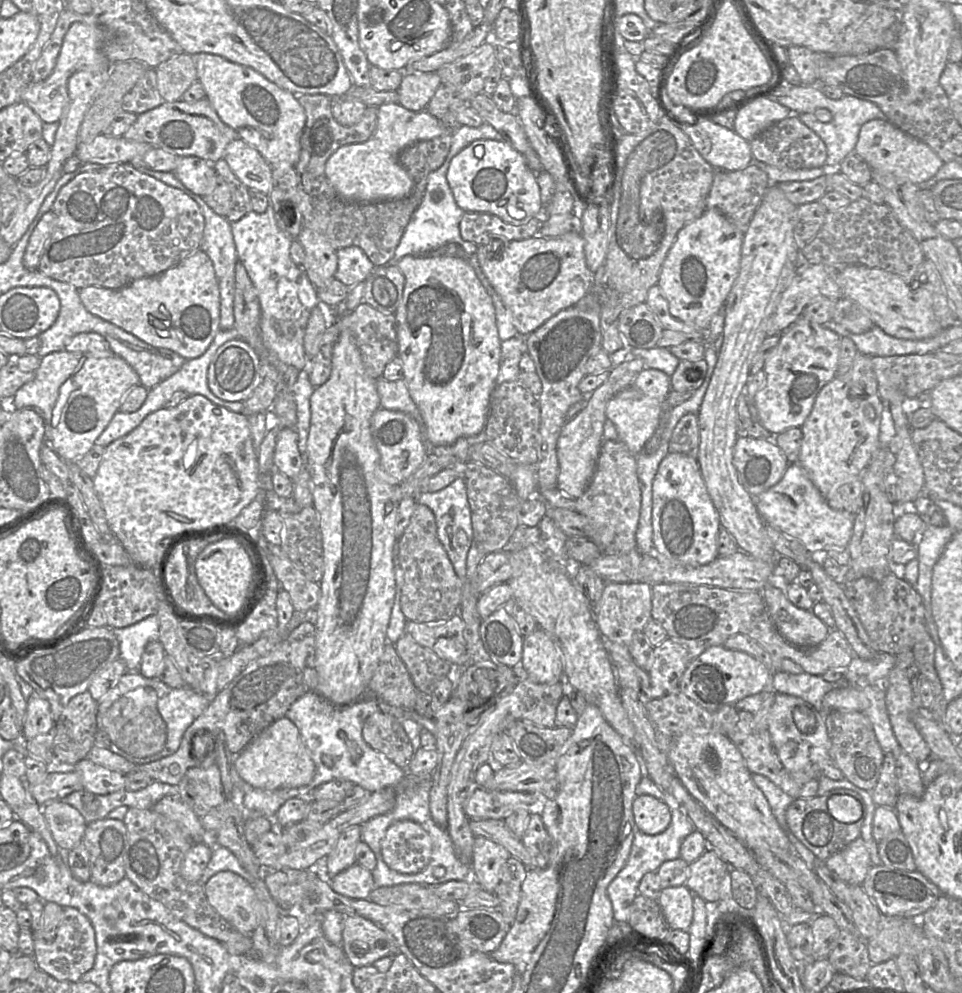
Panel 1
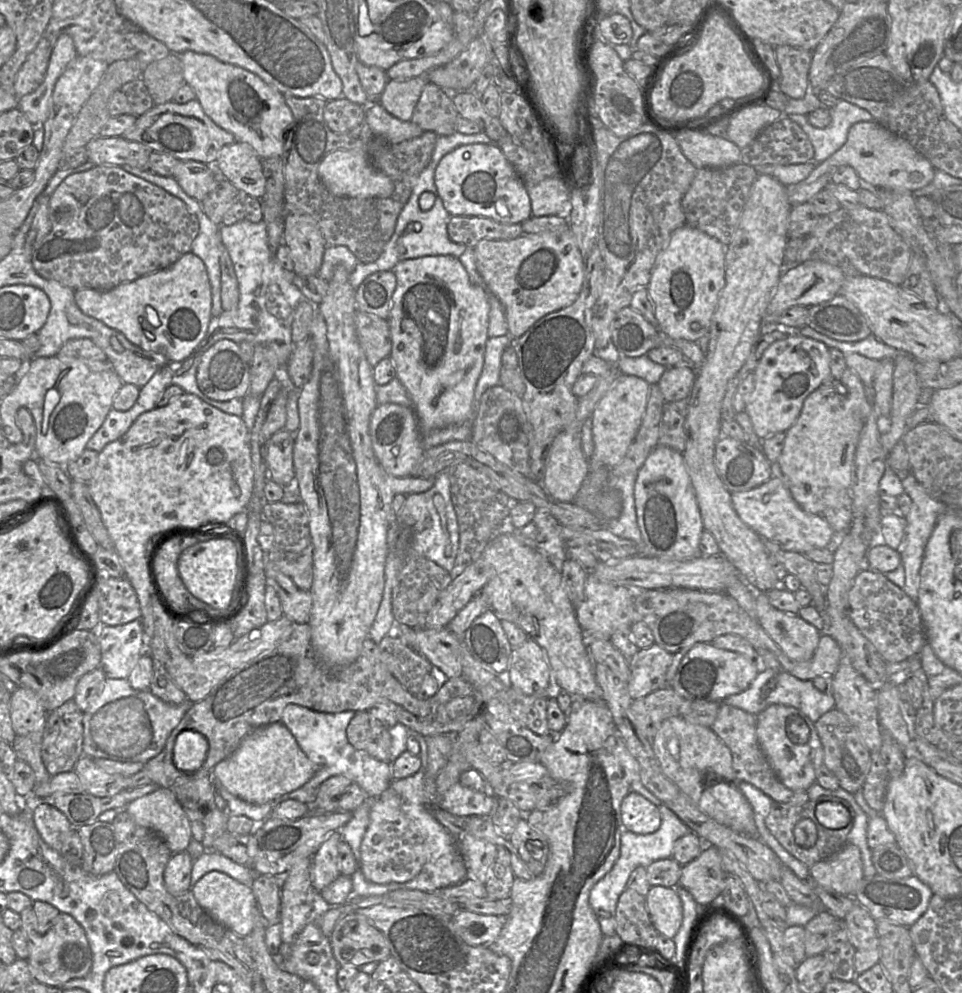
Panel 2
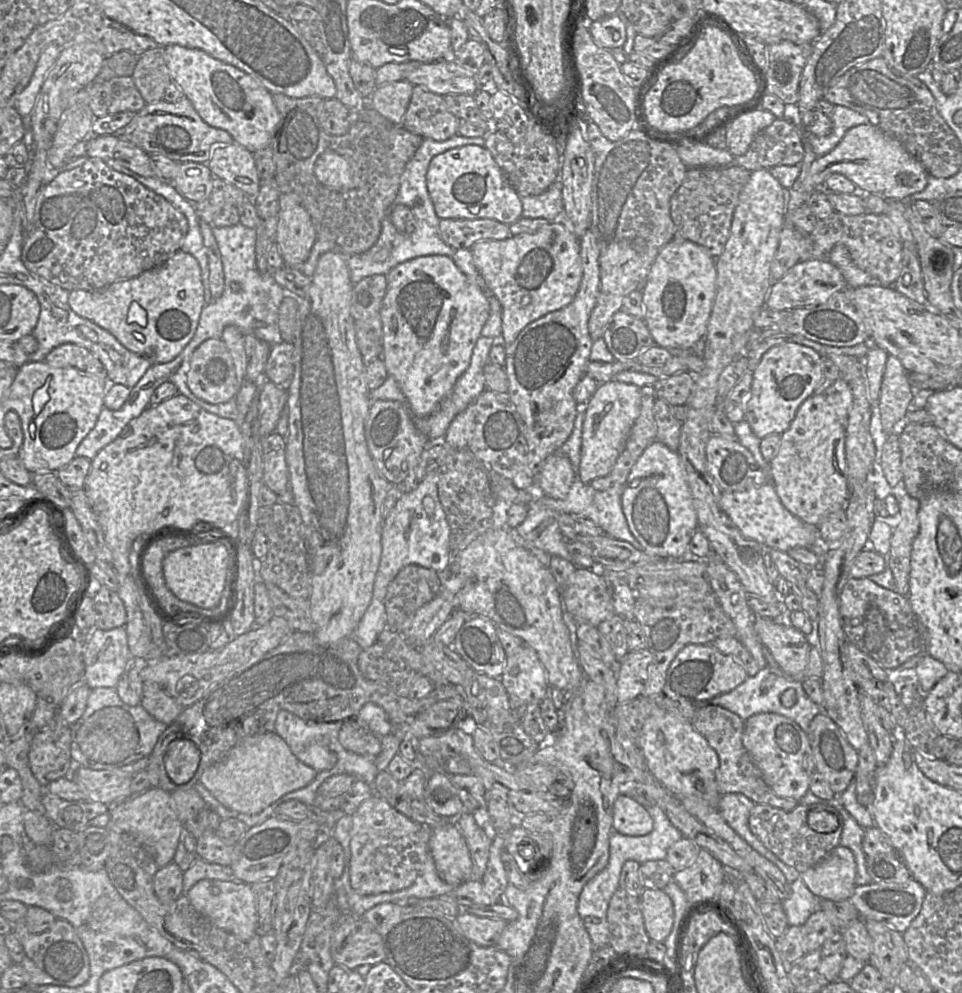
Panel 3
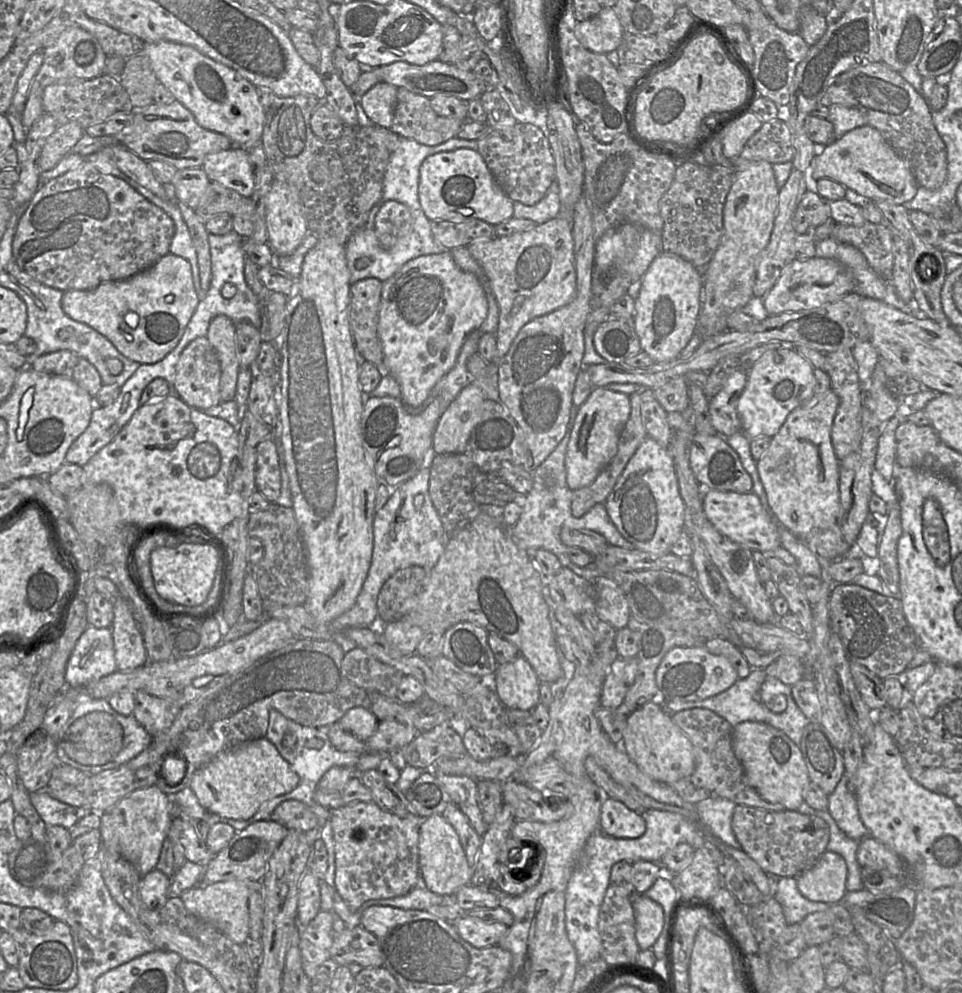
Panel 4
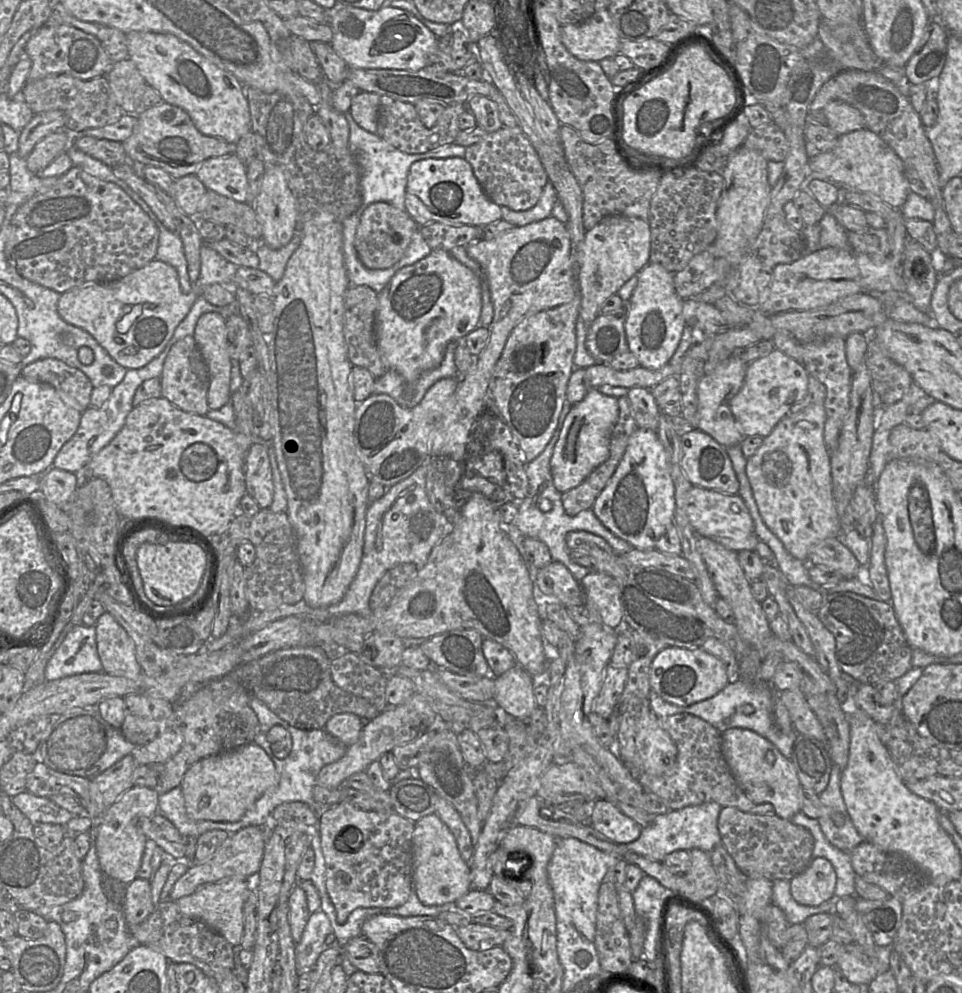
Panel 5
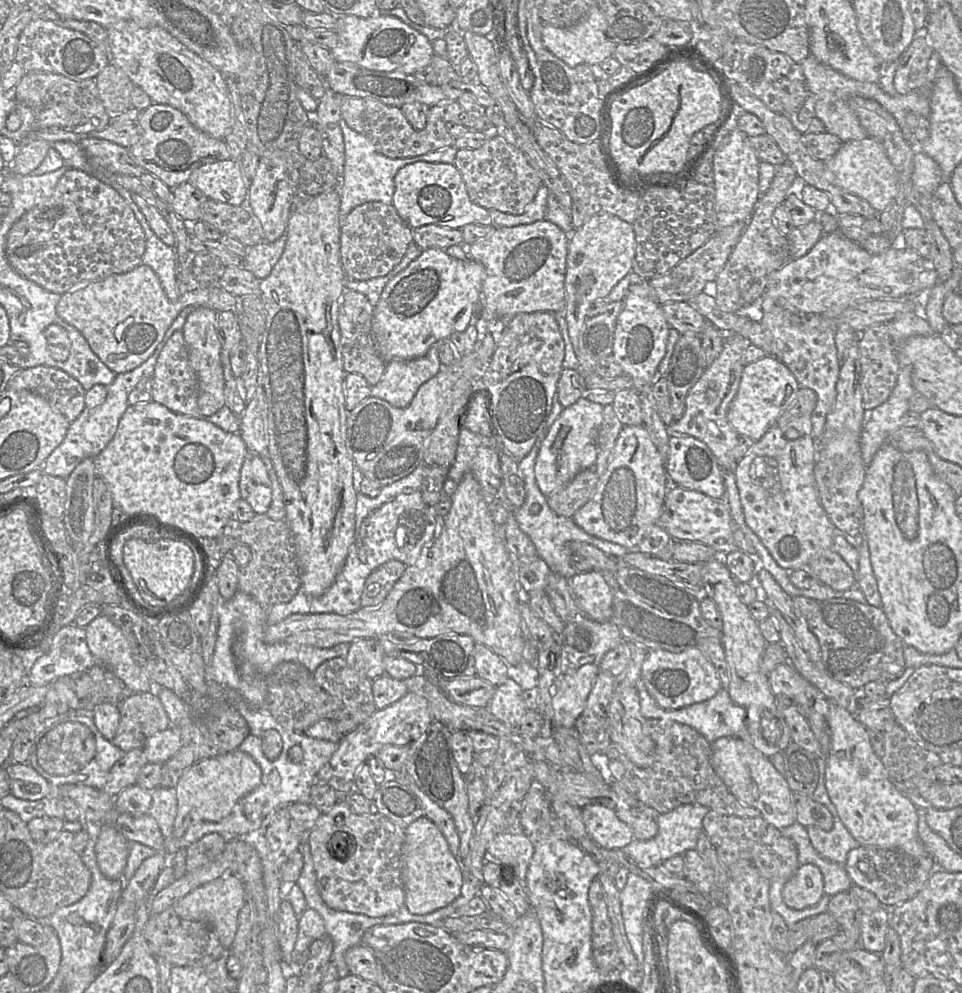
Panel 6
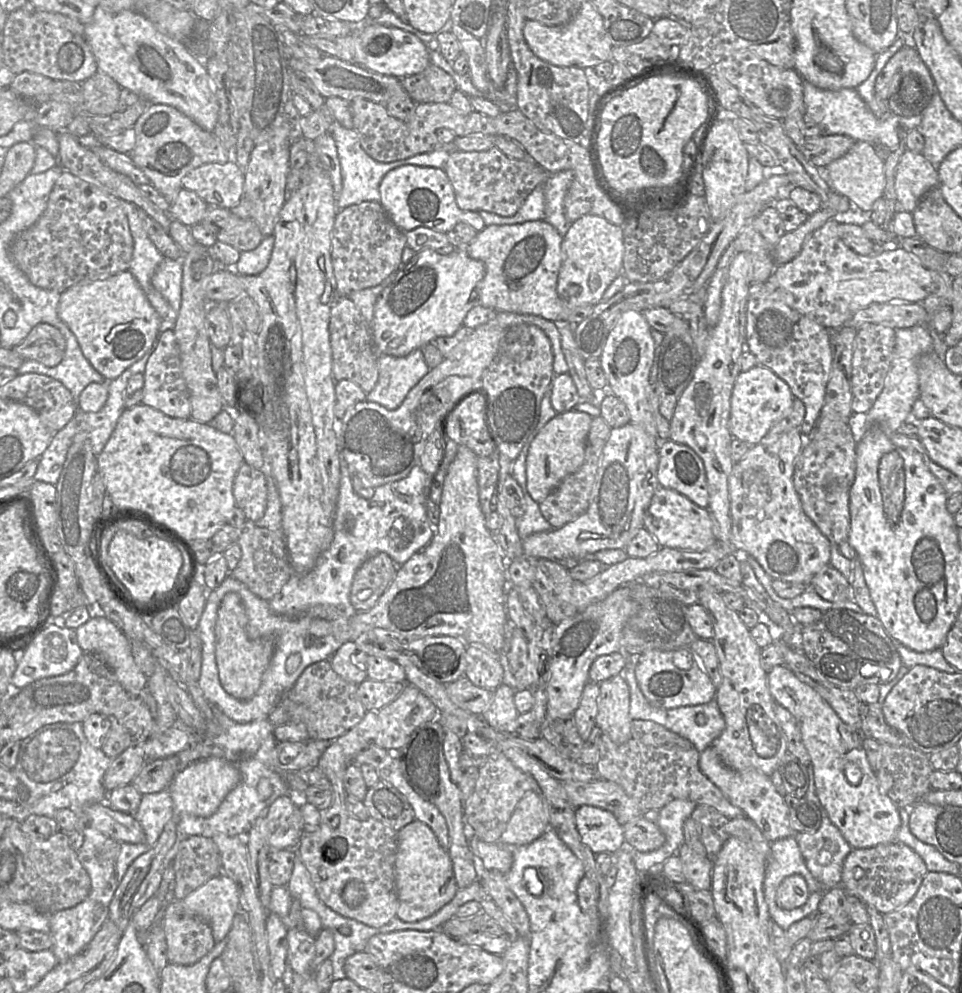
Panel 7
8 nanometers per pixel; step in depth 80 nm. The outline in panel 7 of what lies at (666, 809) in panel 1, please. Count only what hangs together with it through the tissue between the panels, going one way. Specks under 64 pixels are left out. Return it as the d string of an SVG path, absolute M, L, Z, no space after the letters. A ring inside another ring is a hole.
M592 805L575 809L577 830L592 852L616 854L625 847L624 828L614 814Z

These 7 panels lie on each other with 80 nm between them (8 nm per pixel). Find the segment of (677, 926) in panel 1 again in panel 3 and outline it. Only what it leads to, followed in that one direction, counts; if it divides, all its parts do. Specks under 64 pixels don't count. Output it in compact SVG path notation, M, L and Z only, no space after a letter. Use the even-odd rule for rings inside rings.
M645 889L639 897L645 930L651 940L664 942L674 925L671 898L660 889Z

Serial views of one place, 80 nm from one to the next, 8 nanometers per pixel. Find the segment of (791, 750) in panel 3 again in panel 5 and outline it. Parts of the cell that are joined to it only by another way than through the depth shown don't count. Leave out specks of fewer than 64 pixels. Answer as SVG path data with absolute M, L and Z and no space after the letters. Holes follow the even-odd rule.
M731 728L722 733L721 750L736 782L750 800L772 804L773 814L783 819L791 820L800 811L802 786L796 770L771 741L750 729Z

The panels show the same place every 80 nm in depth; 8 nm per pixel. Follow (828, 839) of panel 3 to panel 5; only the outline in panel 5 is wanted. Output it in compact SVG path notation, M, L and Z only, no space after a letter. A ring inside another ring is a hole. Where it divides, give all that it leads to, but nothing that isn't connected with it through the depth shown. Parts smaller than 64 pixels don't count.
M723 807L718 819L721 845L732 856L738 868L748 877L763 877L768 881L791 880L801 873L814 859L814 837L812 833L790 819L775 814L752 814L734 807Z

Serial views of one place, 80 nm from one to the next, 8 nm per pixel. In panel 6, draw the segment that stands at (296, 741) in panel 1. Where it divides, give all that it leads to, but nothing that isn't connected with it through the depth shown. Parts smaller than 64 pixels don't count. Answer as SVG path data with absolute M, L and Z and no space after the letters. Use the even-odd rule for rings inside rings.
M238 749L192 764L181 777L176 788L177 815L171 841L178 841L186 829L200 821L217 822L227 817L243 796L257 788L262 781L262 770L251 755Z

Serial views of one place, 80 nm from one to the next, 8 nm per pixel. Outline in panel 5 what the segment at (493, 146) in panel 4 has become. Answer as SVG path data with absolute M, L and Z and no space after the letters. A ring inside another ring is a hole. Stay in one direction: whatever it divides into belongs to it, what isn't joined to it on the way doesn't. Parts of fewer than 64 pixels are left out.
M519 126L502 127L489 133L481 142L467 147L464 158L471 165L486 196L499 206L506 206L514 211L525 211L534 207L549 181L535 148Z

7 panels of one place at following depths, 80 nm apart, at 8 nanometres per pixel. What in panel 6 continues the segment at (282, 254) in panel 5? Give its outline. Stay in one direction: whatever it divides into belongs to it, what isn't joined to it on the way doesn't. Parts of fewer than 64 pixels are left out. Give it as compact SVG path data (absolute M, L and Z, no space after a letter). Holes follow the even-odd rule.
M284 233L274 242L263 241L249 247L243 257L242 267L259 279L268 277L283 253L285 242L286 236Z

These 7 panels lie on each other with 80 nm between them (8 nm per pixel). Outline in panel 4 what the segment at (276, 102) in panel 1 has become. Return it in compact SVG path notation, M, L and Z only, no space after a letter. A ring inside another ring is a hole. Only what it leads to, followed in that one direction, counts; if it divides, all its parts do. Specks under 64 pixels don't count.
M170 41L145 43L141 54L149 59L158 82L192 112L201 127L226 135L239 147L261 143L265 114L260 91L235 70L191 46Z

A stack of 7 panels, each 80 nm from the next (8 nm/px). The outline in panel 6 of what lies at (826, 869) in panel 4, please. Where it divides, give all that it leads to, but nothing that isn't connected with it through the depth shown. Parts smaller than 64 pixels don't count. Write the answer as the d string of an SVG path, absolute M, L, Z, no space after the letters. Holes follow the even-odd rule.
M813 864L800 865L781 891L785 904L794 910L816 905L824 895L821 870Z

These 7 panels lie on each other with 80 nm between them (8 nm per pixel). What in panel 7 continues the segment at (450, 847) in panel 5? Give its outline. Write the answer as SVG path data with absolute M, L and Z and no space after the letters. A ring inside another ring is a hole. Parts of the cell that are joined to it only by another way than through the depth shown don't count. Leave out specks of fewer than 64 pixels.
M414 820L398 831L394 883L398 897L396 917L404 922L415 922L433 915L459 890L447 851L424 822Z

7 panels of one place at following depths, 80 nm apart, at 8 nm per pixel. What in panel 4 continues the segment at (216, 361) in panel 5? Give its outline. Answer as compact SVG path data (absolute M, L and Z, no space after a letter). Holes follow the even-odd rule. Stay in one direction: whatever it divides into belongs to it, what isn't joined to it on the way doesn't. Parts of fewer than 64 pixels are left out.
M218 315L211 320L205 336L215 349L220 362L222 402L233 400L236 394L240 362L235 334L235 323L224 315Z

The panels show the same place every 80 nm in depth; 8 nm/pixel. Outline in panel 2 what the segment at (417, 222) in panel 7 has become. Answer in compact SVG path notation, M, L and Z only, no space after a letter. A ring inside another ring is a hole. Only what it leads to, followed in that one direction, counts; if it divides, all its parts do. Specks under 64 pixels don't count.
M495 143L462 145L447 153L435 169L434 182L451 216L484 216L505 224L521 224L532 216L523 180Z

